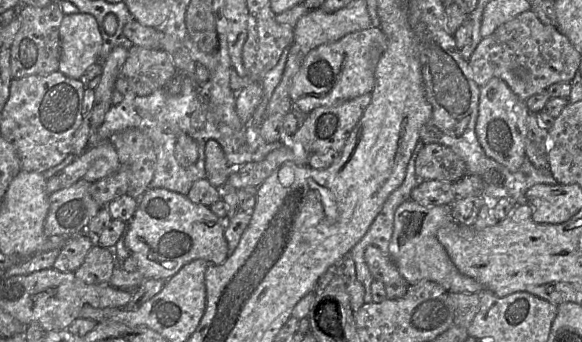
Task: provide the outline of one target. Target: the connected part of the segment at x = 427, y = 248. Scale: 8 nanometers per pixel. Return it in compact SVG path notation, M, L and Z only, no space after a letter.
M413 200L403 202L395 211L389 256L409 285L423 280L441 285L449 293L478 293L484 289L475 279L462 274L437 239L437 231L452 222L451 205L425 207Z

